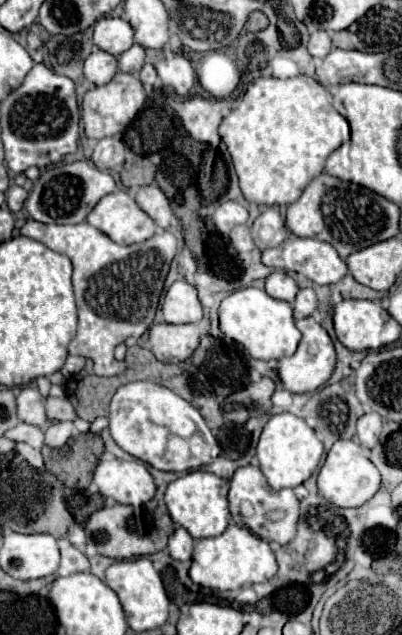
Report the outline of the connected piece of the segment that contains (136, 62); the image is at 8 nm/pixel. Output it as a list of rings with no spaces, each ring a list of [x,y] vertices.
[[[132,44],[130,50],[120,54],[118,66],[122,72],[138,72],[144,66],[144,48],[140,44]]]

